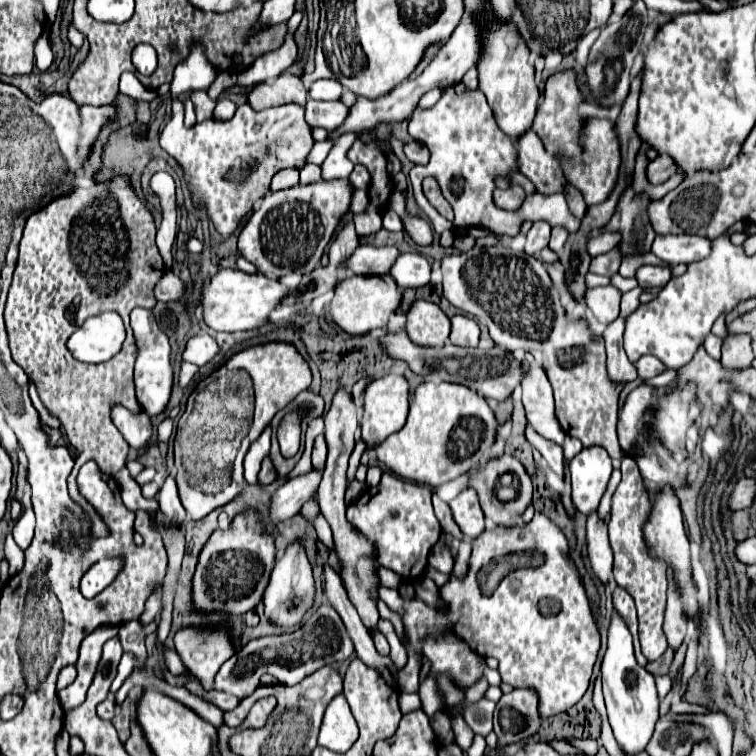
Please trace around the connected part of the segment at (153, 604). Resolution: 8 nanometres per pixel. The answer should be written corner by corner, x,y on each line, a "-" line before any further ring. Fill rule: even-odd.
155,593
153,599
149,597
149,601
145,603
145,613
141,613
139,621
141,621
141,625
145,625
151,619
157,619
157,615
159,615
159,593

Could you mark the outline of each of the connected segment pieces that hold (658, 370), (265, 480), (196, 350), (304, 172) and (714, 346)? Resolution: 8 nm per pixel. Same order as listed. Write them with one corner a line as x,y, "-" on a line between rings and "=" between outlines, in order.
653,355
641,357
641,359
635,363
635,367
637,367
641,379
653,379
655,375
661,375
661,373
667,371
667,367
661,365
661,361
657,361
657,357
653,357
=
265,457
258,475
258,480
261,485
269,485
277,479
277,472
273,469
271,457
=
197,335
187,341
187,349
183,351
183,361
189,361
189,363
195,363
201,367
201,365
209,363
217,353
219,353
219,345
213,337
=
307,163
301,169
301,185
309,185
309,183
317,183
317,181
321,181
321,165
=
709,333
707,335
707,339
705,339
705,343
703,343
703,347
705,347
705,351
713,357
713,359
721,359
721,339
719,337
715,337
713,333

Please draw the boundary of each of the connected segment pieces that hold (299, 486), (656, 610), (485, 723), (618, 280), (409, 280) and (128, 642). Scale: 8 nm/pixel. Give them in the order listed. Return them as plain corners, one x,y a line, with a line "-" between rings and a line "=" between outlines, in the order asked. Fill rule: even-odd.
311,469
311,471
303,473
303,475
297,475
297,477
289,479
273,495
271,515
277,521
293,517
295,513
301,511
301,505
305,505
305,501
315,497
319,483
321,483
321,471
319,469
=
623,457
621,461
623,479
613,495
613,509
609,521
609,543
613,549
613,577
619,587
623,587
637,605
639,615
639,641
647,661
659,659
667,649
667,639
663,633
663,613
667,601
667,563
649,553
649,545
643,537
643,525
649,519
649,509
653,507
649,493
643,485
643,477
633,457
=
483,699
483,701
479,701
479,705
475,703
473,707
469,707
465,713
463,713
463,717
465,717
465,721
467,721
467,725
475,731
475,733
479,733
479,735
488,735
488,733
492,730
493,726
493,714
496,708
496,703
493,701
489,701
489,699
=
613,275
613,277
611,277
611,283
613,283
613,287
617,287
621,293
631,291
631,289
637,287
637,281
635,281
635,279
625,279
625,277
621,277
621,275
=
403,253
391,267
389,275
401,289
423,287
431,281
431,263
419,253
=
127,621
119,625
119,639
125,653
135,657
135,669
143,671
147,665
147,649
145,649
145,633
155,633
157,621
151,621
147,627
141,627
139,621

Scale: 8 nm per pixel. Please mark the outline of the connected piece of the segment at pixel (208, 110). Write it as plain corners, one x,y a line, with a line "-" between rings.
195,91
195,93
191,93
191,101
193,101
193,105
195,105
195,113
197,113
197,121
199,121
199,123
211,119
215,101
207,95
207,91

